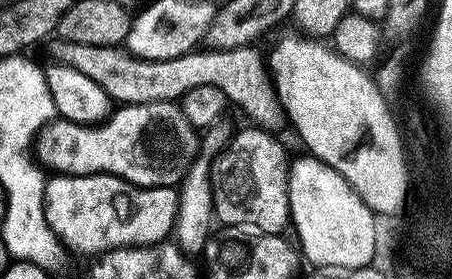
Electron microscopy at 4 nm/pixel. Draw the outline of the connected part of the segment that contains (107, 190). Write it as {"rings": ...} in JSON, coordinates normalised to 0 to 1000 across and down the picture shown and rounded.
{"rings":[[[119,624],[100,663],[100,799],[155,903],[221,918],[268,885],[327,885],[376,853],[392,796],[394,688],[378,670],[296,670],[261,627]]]}

